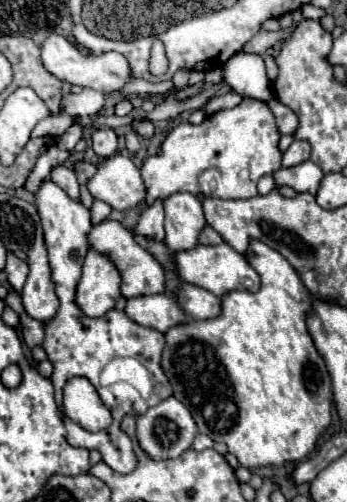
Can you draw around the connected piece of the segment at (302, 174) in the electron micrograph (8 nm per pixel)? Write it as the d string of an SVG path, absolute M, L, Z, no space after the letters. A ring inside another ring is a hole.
M303 161L303 165L295 165L295 167L281 167L273 173L275 185L281 187L291 187L297 193L317 193L317 187L323 179L323 171L313 163L313 161Z

